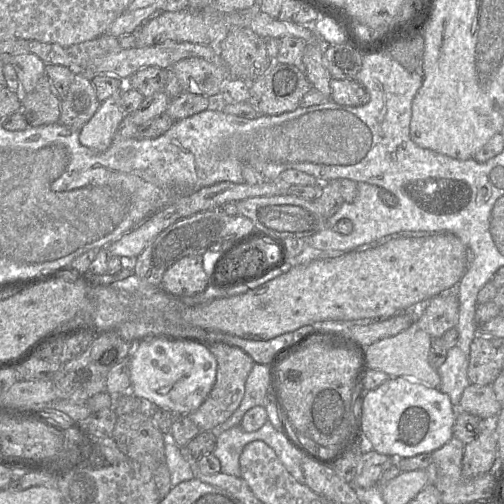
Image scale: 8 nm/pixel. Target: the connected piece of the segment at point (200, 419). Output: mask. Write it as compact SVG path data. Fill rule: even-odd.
M224 343L205 344L217 360L217 374L213 388L203 404L187 415L201 431L211 431L225 422L240 406L245 395L246 380L255 364L242 349Z

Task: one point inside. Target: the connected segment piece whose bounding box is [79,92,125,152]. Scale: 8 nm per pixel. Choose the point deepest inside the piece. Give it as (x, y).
(98, 133)

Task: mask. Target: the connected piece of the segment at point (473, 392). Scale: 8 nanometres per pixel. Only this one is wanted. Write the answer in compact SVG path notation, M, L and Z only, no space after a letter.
M470 384L460 400L460 410L475 415L483 421L493 421L502 410L492 385Z

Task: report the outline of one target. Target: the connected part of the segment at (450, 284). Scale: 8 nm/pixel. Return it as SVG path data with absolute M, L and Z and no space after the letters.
M448 231L422 232L425 235L391 239L362 252L349 252L334 258L293 264L287 272L245 294L221 298L204 305L180 308L182 320L184 324L217 330L244 339L269 340L316 322L383 320L405 310L412 310L419 302L427 301L443 292L455 291L470 262L469 251L457 235Z

